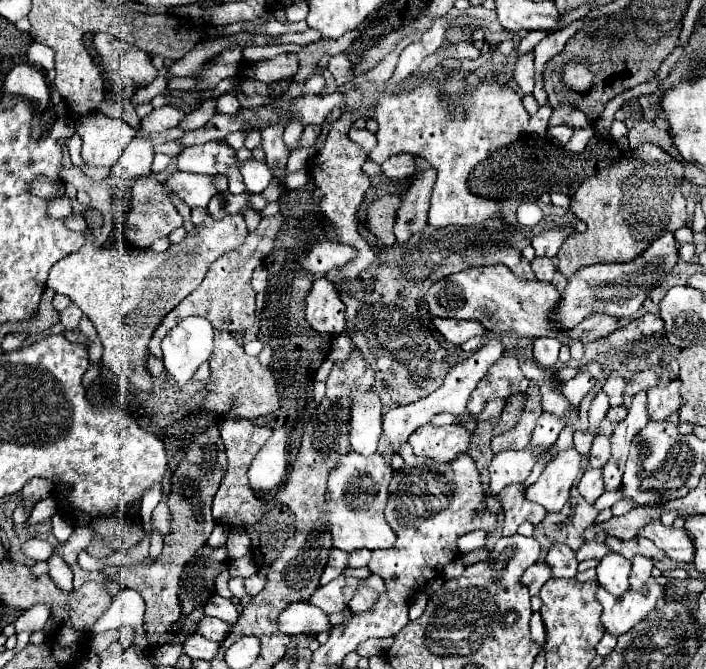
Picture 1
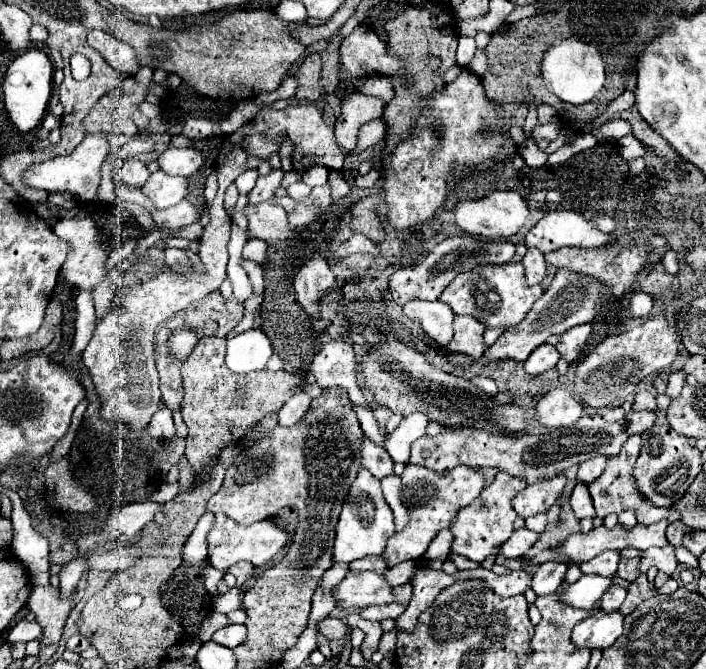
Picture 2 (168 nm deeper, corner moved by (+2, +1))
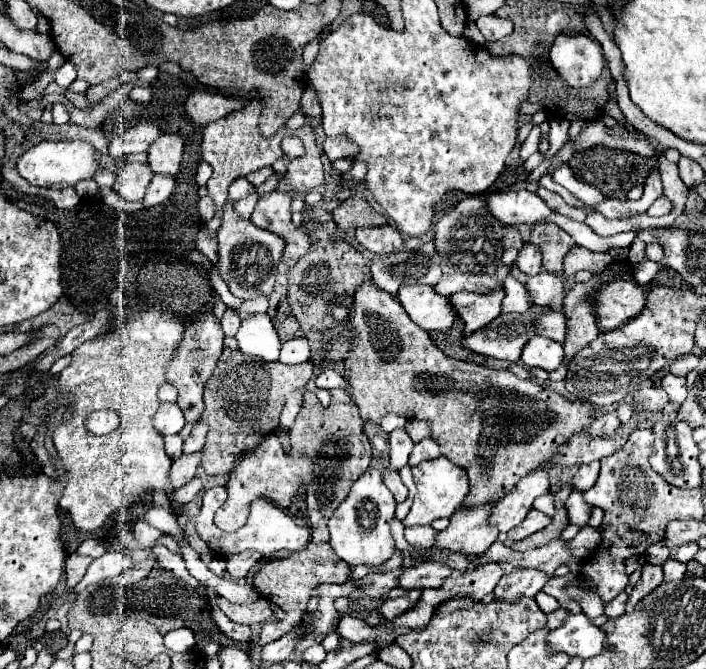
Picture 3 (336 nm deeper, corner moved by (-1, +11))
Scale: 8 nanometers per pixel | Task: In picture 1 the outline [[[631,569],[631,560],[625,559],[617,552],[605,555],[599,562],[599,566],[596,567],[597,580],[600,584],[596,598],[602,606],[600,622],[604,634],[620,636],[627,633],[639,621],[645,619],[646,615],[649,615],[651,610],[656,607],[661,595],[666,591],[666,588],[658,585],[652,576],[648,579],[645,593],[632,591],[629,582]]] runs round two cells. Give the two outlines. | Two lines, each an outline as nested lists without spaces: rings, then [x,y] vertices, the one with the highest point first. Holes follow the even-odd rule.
[[[617,552],[605,555],[596,567],[597,580],[600,587],[609,591],[611,596],[622,598],[623,594],[630,589],[631,560],[625,559]]]
[[[652,576],[648,579],[646,588],[645,593],[630,588],[622,598],[611,596],[603,587],[597,590],[596,598],[602,606],[600,622],[604,634],[623,635],[649,615],[666,588],[658,585]]]

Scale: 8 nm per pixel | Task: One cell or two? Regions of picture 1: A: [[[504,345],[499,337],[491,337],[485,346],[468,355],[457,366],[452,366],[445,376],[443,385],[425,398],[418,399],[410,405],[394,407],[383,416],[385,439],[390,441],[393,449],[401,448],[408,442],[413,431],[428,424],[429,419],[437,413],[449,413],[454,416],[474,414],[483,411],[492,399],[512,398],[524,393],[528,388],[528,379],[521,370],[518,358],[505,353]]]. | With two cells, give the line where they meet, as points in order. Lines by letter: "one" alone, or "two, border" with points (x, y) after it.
A: two, border (504, 352), (471, 391), (466, 402), (466, 409), (470, 413)

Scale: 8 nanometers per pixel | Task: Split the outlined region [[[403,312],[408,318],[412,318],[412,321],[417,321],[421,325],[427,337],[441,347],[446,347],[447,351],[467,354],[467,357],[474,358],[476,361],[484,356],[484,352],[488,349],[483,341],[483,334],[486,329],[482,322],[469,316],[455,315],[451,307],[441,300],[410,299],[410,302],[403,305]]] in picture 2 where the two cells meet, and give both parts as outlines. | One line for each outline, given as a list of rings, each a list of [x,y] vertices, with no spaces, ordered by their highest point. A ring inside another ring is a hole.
[[[410,299],[410,302],[403,305],[403,312],[412,321],[417,321],[427,337],[441,347],[446,347],[453,339],[456,315],[441,300]]]
[[[456,315],[454,321],[454,336],[447,344],[446,350],[467,354],[467,357],[478,358],[484,356],[488,347],[484,344],[483,334],[485,326],[478,319],[469,316]]]

